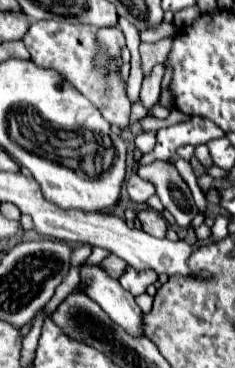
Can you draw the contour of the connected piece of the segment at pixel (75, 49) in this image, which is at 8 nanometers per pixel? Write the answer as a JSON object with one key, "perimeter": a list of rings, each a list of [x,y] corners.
{"perimeter":[[[44,20],[44,22],[32,22],[30,30],[24,36],[24,44],[32,56],[32,62],[42,68],[54,68],[62,76],[66,76],[68,82],[72,82],[80,94],[84,94],[98,110],[100,114],[120,128],[126,128],[130,122],[130,100],[124,90],[124,82],[120,80],[118,70],[110,70],[108,76],[100,76],[94,58],[96,58],[96,30],[88,24],[68,24],[68,22],[56,22],[56,20]]]}

